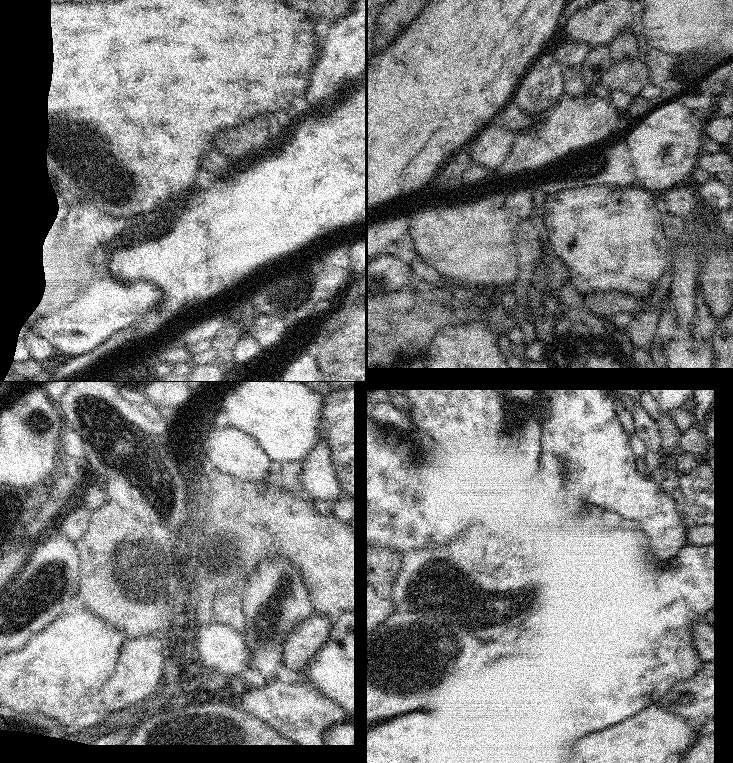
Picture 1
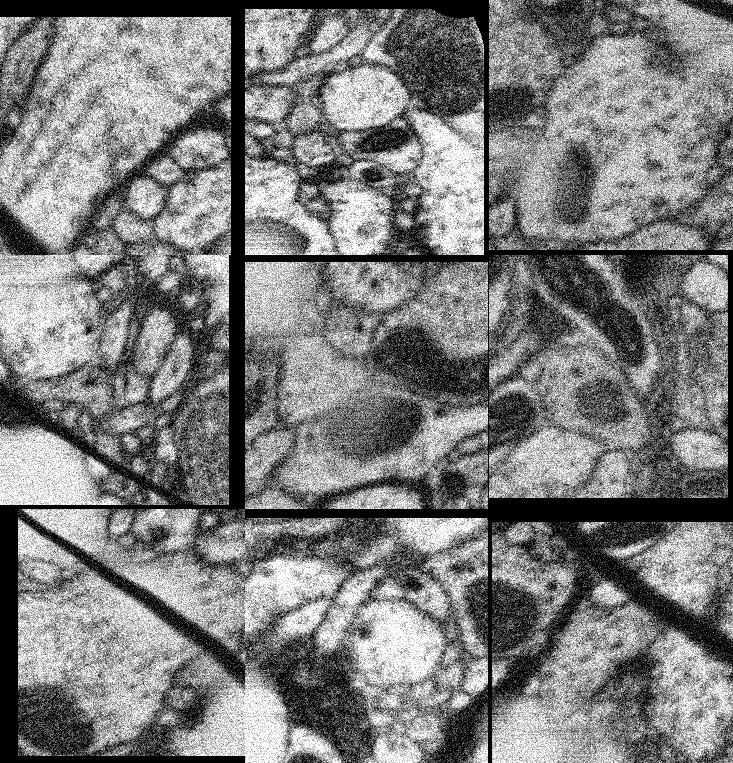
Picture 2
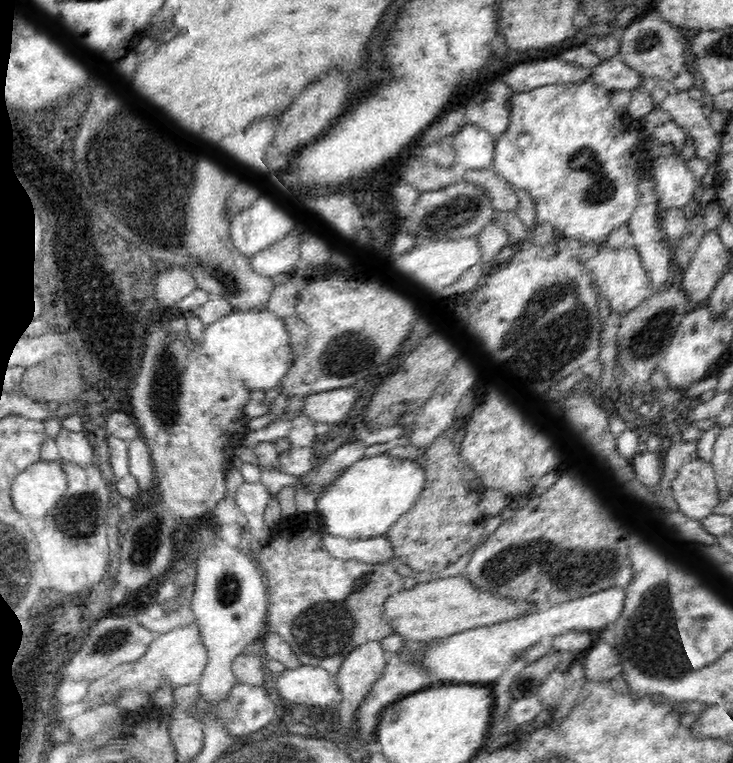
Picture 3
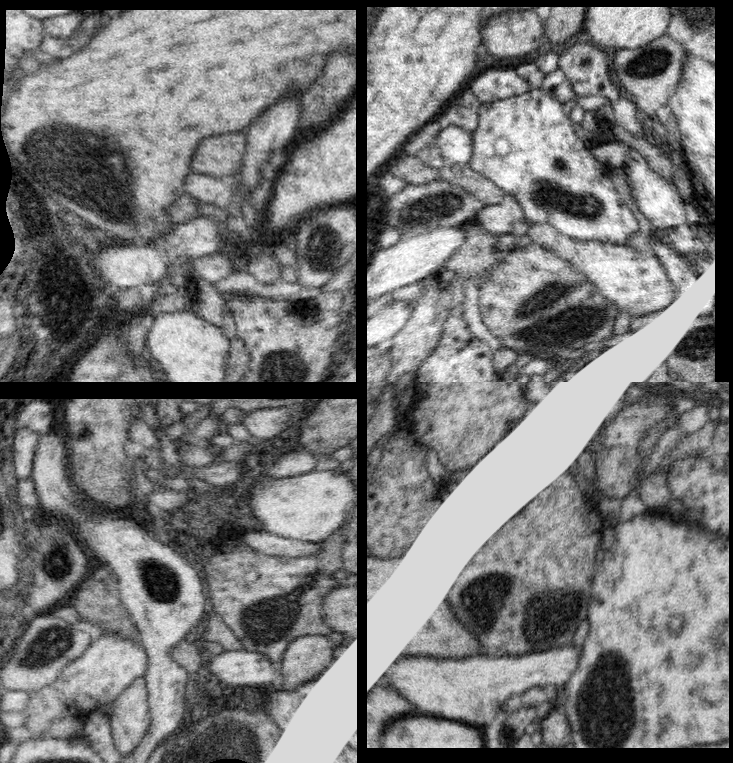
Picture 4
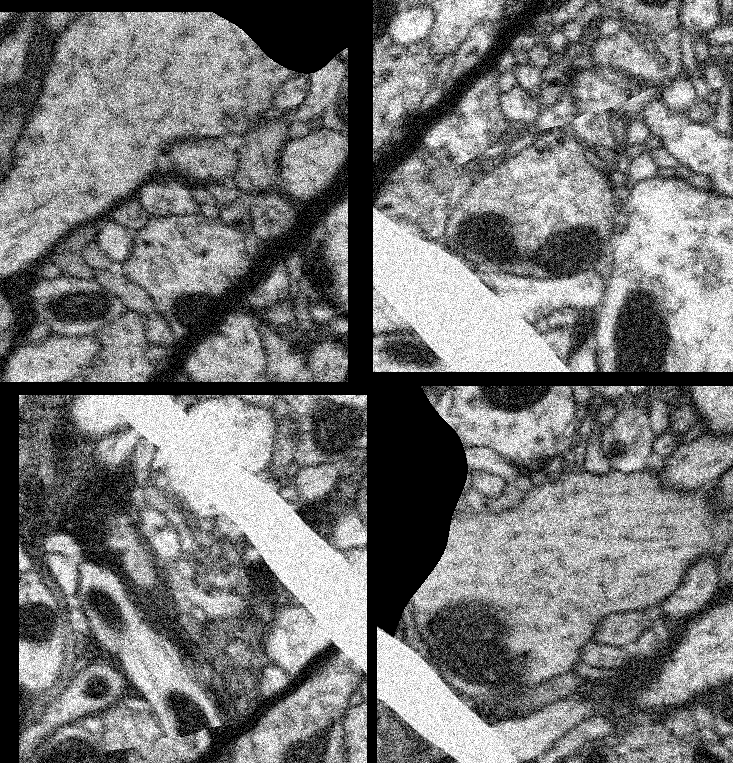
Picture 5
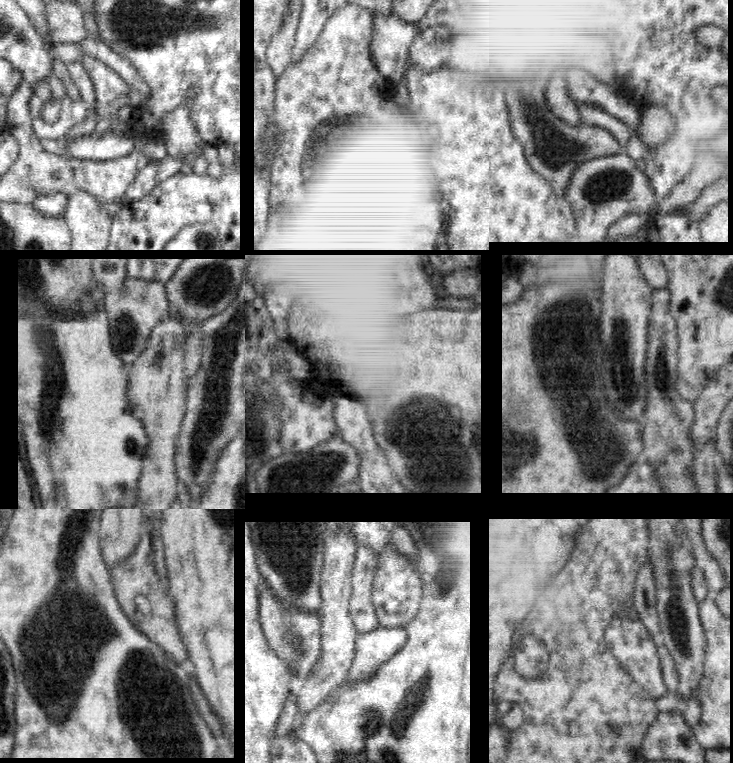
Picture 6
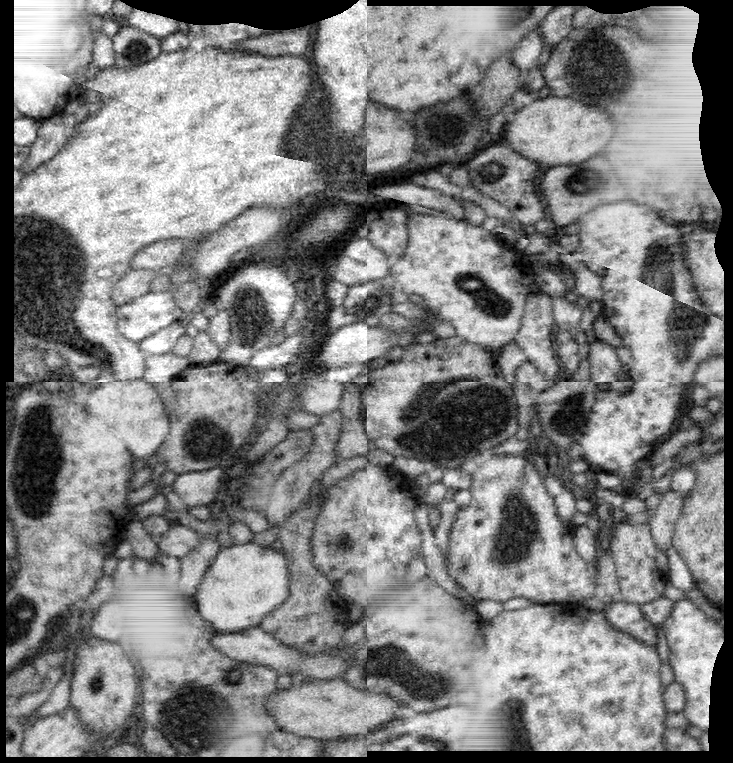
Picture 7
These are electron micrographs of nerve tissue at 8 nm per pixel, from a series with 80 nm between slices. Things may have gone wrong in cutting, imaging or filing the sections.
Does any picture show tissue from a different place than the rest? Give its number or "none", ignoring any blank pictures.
6

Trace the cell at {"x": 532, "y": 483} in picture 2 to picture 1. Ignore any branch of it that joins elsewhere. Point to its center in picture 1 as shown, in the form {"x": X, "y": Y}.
{"x": 61, "y": 675}

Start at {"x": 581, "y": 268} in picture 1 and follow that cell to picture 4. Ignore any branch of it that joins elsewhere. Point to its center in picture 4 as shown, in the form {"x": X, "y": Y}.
{"x": 636, "y": 281}

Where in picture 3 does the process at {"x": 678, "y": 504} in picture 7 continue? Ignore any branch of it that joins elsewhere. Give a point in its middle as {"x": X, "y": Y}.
{"x": 727, "y": 454}

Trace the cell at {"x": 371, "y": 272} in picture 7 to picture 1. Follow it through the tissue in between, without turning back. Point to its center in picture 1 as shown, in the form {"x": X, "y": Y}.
{"x": 492, "y": 147}

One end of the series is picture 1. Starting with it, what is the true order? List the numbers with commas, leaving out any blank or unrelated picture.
1, 2, 5, 4, 3, 7

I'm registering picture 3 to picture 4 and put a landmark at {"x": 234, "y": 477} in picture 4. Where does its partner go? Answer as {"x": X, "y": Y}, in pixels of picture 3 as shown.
{"x": 293, "y": 467}

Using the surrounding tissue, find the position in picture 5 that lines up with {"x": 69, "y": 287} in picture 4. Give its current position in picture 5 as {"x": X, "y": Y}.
{"x": 61, "y": 437}

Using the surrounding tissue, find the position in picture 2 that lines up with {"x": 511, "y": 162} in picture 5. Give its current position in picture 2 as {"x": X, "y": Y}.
{"x": 455, "y": 267}

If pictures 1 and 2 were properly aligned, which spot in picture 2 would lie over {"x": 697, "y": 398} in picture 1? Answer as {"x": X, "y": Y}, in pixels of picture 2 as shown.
{"x": 140, "y": 433}

